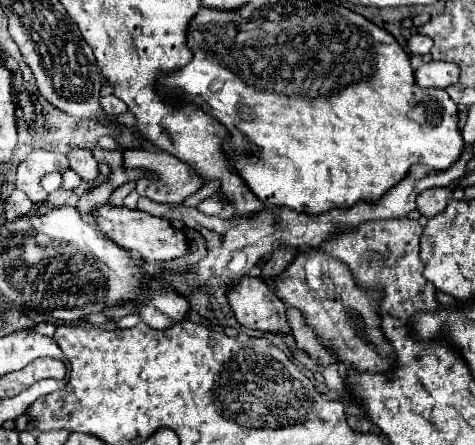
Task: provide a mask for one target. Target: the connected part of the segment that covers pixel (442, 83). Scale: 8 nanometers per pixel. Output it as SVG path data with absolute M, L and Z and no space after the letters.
M431 61L421 65L415 71L415 81L419 87L449 87L457 83L459 79L459 67L455 63L445 63L445 61Z

